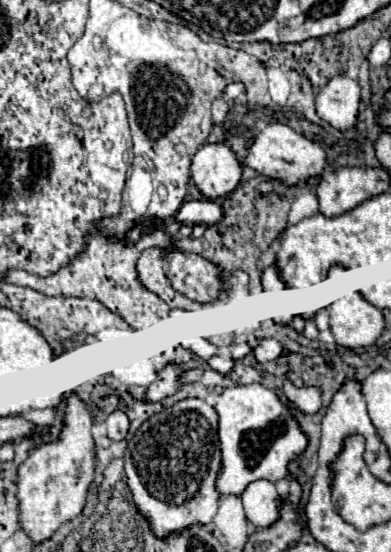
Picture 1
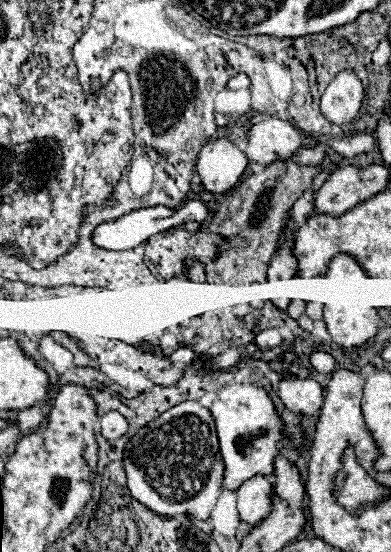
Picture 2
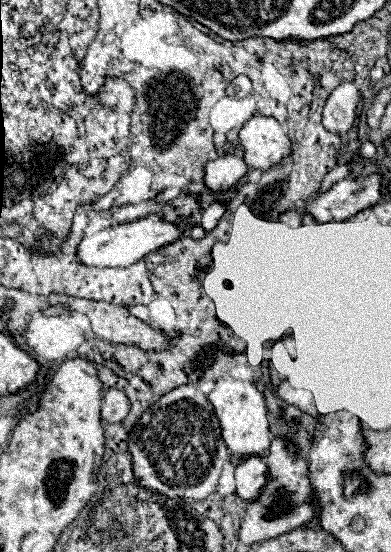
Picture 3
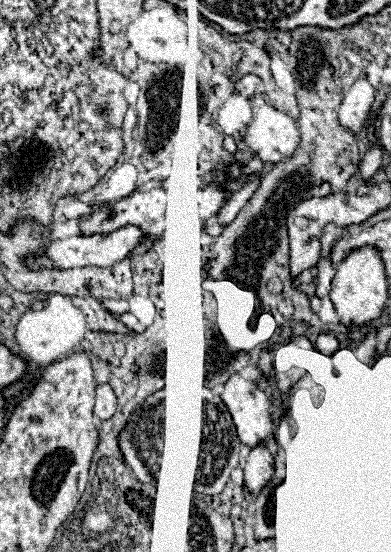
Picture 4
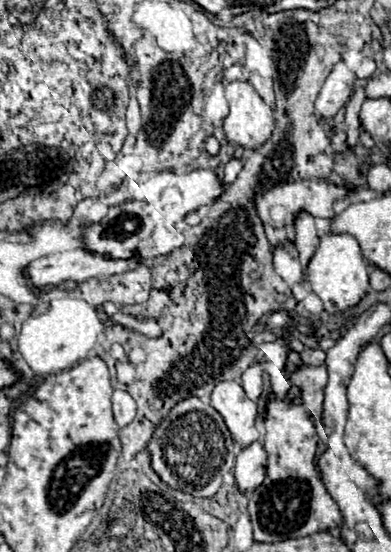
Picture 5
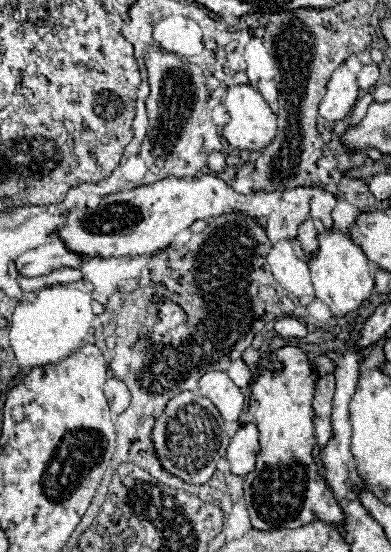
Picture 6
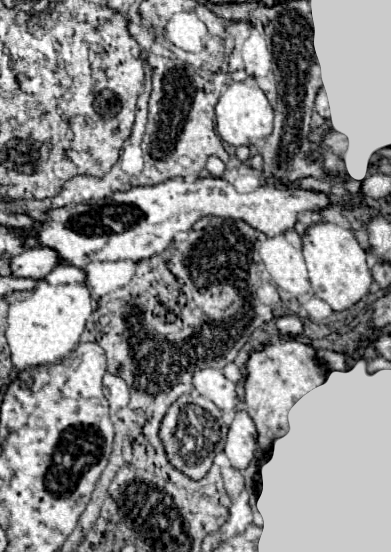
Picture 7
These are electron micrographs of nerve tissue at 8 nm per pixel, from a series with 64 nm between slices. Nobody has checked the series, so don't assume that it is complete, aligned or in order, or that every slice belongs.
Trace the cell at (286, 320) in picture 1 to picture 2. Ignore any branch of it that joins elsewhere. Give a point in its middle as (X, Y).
(281, 271)

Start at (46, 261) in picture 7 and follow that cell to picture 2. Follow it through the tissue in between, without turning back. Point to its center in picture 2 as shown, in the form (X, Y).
(124, 234)

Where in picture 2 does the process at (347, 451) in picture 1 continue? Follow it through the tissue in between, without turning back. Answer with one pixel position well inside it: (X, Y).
(353, 487)

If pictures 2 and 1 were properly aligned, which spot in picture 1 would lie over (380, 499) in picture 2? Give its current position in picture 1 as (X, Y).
(384, 508)

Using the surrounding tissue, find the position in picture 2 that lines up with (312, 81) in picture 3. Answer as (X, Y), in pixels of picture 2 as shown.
(312, 69)

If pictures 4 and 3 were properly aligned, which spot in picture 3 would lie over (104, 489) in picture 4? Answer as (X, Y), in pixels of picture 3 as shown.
(119, 490)

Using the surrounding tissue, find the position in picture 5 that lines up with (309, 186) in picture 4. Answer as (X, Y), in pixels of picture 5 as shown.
(284, 177)

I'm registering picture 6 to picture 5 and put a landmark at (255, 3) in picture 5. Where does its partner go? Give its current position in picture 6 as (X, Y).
(261, 11)

